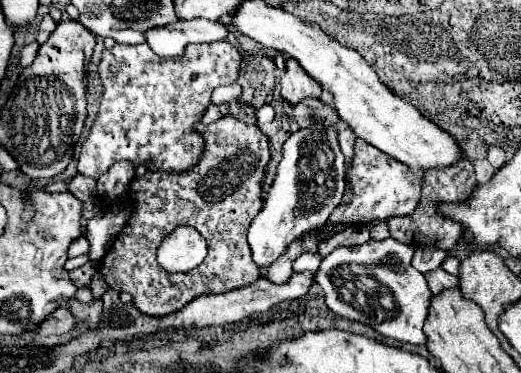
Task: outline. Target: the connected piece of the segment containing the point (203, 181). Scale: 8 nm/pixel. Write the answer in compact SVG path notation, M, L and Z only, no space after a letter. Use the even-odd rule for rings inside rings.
M229 115L203 125L201 121L195 123L195 131L201 133L205 139L205 155L189 175L165 175L161 171L147 171L143 177L137 177L129 185L129 201L133 205L131 217L121 229L121 233L115 237L111 249L101 259L99 273L105 279L105 283L115 291L127 291L133 297L133 305L153 317L163 317L179 311L189 301L193 301L197 295L205 293L225 293L239 287L247 287L253 281L261 277L259 267L251 259L251 251L247 245L247 229L251 221L257 217L257 213L263 207L261 197L261 179L265 175L265 167L269 163L269 141L267 137L255 127L241 123ZM181 225L195 227L207 241L207 257L205 261L187 273L167 273L157 265L157 247L159 243Z

